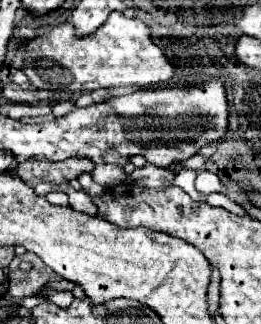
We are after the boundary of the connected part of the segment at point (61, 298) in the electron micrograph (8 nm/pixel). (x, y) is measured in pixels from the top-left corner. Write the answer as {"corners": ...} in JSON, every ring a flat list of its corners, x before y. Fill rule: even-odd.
{"corners":[[58,291,58,293,44,293,44,297,48,297,50,299,50,303,54,303,54,305,58,305,58,307,68,307,70,303,72,303,72,293,70,291]]}

